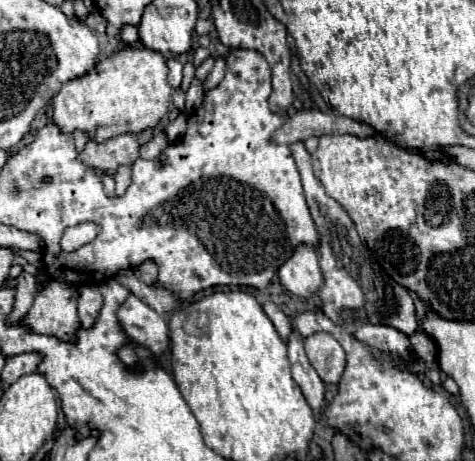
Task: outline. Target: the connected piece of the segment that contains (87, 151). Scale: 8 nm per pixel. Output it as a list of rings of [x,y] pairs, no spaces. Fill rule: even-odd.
[[[124,134],[124,136],[114,136],[106,142],[94,142],[88,140],[84,150],[78,152],[78,158],[86,166],[94,166],[100,174],[114,176],[118,166],[126,164],[132,166],[140,156],[140,144],[136,134]]]

